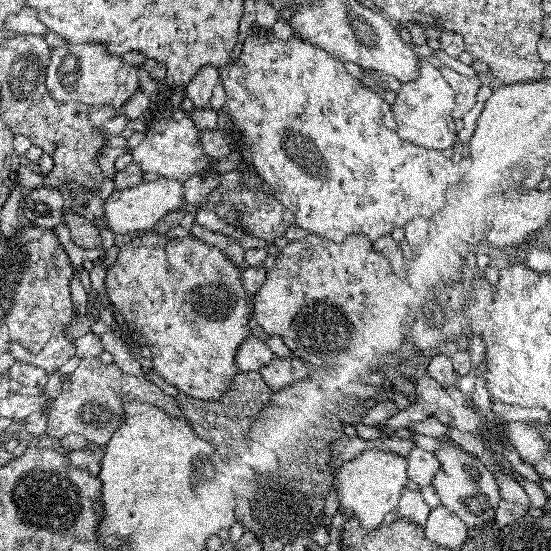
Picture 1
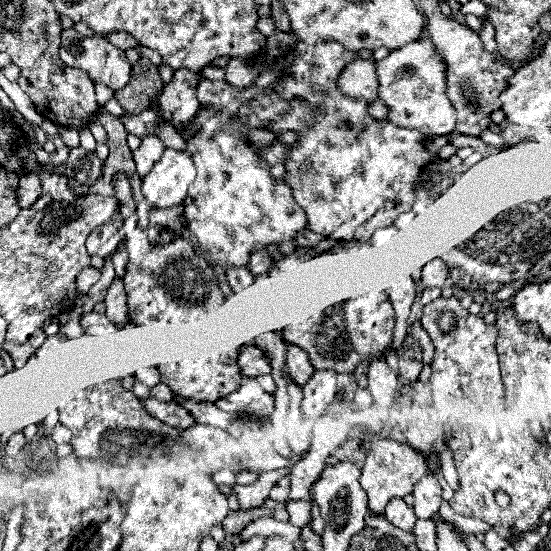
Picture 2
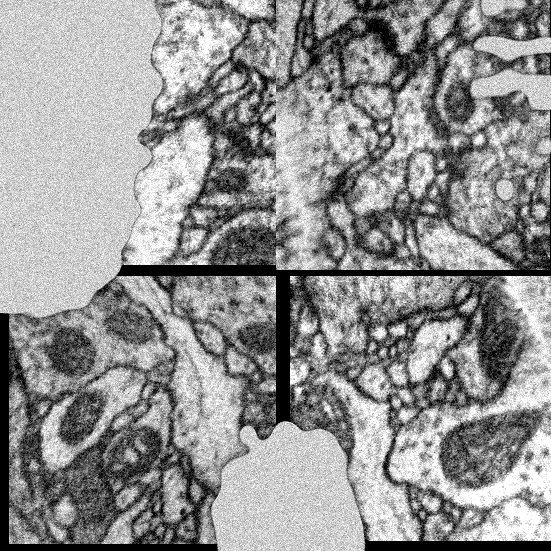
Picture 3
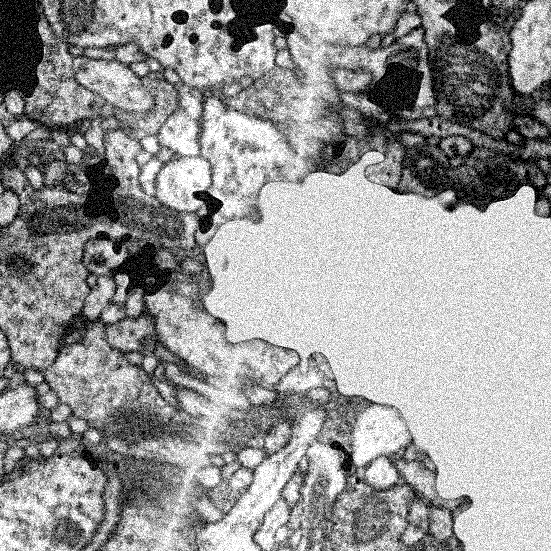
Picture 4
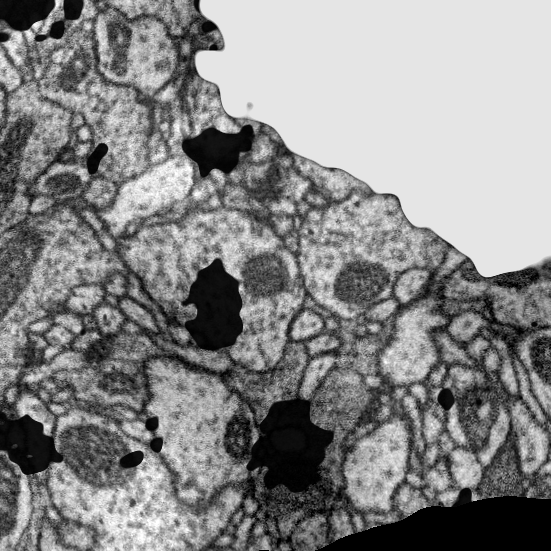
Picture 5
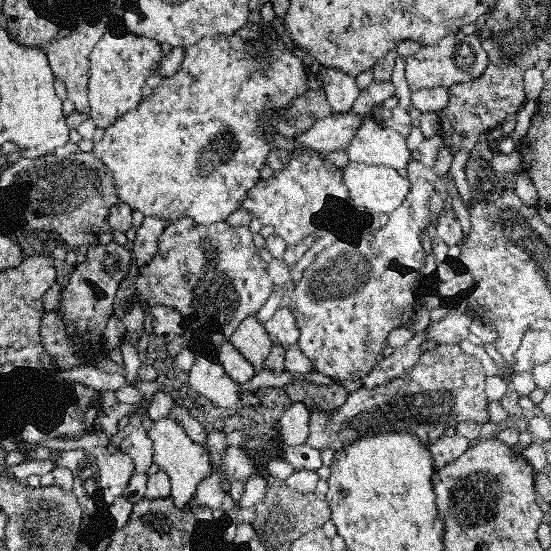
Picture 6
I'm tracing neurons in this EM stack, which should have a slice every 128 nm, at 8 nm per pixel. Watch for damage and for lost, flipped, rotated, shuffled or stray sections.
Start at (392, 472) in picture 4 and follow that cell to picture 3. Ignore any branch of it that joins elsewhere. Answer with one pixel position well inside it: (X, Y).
(141, 525)

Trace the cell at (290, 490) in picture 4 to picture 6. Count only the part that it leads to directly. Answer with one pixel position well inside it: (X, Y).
(245, 532)

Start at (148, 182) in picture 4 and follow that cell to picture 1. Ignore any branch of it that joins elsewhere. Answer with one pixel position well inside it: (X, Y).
(172, 149)

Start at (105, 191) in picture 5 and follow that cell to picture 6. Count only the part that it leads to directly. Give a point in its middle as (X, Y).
(446, 229)

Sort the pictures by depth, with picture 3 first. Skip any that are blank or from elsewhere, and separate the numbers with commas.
3, 5, 1, 6, 2, 4

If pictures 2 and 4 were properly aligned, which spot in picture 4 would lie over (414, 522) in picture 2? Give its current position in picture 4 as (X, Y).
(395, 484)

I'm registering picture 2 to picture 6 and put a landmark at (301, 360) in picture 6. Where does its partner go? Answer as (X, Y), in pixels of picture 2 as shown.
(237, 397)

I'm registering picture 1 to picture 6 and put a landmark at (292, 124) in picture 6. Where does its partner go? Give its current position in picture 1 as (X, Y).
(250, 133)

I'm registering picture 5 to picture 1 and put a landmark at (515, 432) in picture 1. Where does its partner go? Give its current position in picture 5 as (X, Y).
(537, 361)

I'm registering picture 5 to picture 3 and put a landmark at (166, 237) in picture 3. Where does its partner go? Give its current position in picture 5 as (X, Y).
(167, 437)

